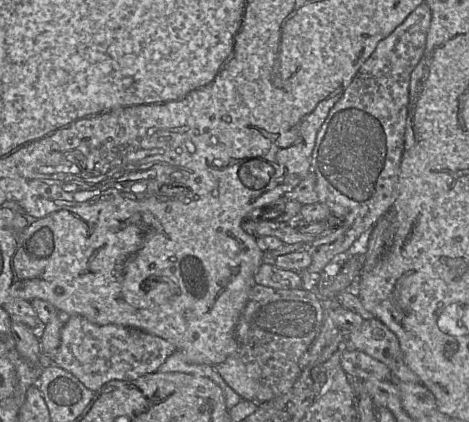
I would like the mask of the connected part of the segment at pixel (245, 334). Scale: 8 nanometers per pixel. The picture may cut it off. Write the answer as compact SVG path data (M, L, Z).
M256 284L235 328L237 350L213 367L242 399L261 405L292 388L302 372L299 360L319 334L323 320L322 301L311 288L275 289Z

